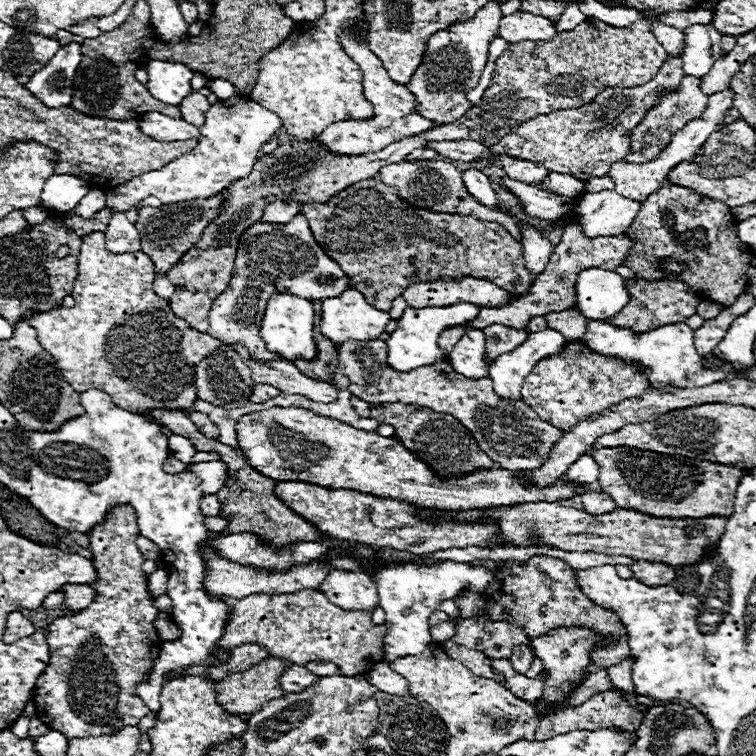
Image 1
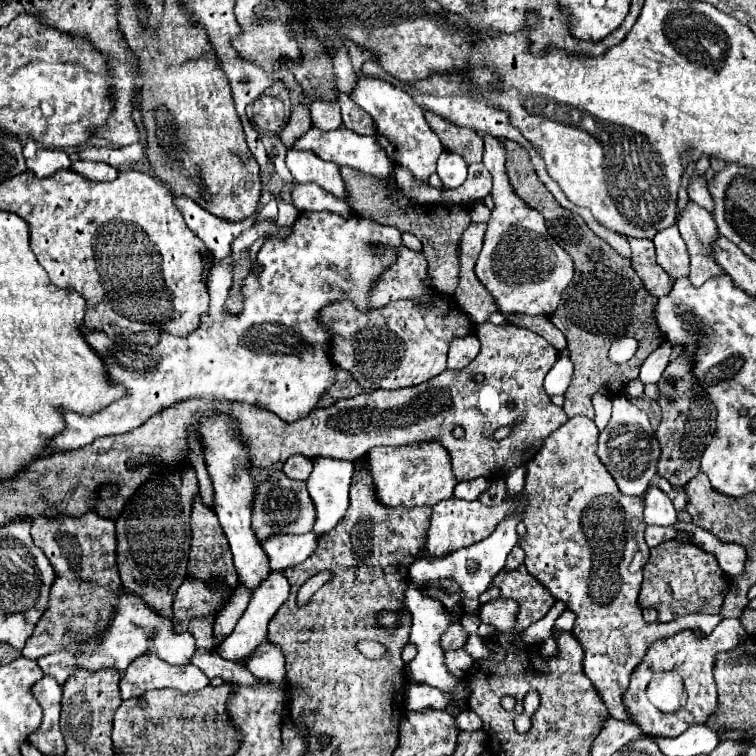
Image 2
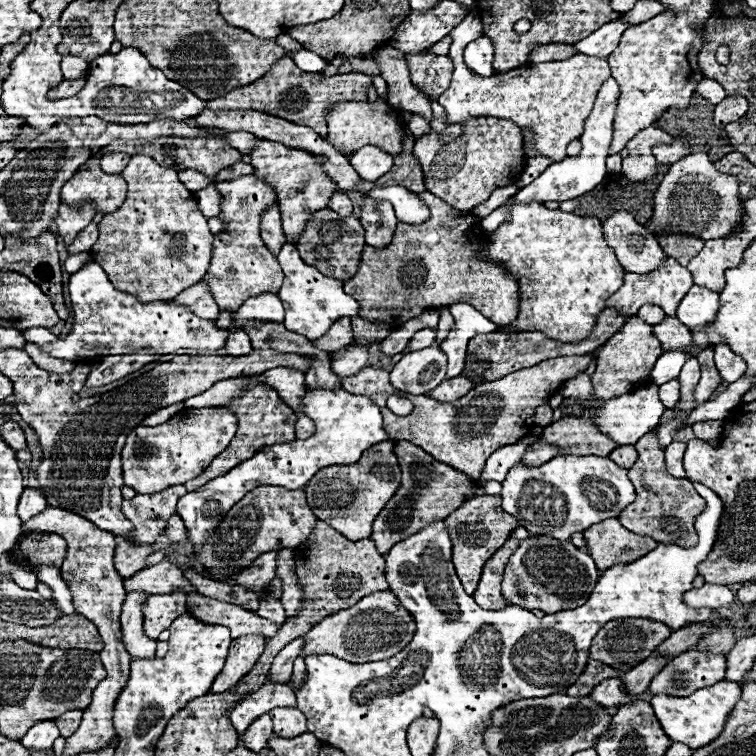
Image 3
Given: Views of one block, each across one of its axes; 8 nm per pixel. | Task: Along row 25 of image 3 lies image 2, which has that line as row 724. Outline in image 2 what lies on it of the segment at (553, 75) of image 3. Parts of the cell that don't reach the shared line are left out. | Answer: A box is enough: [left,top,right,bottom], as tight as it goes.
[456,709,482,732]

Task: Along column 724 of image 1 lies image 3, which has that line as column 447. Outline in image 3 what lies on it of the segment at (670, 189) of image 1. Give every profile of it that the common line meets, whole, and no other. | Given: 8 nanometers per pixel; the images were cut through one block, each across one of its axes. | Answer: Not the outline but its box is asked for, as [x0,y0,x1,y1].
[344,192,518,328]

